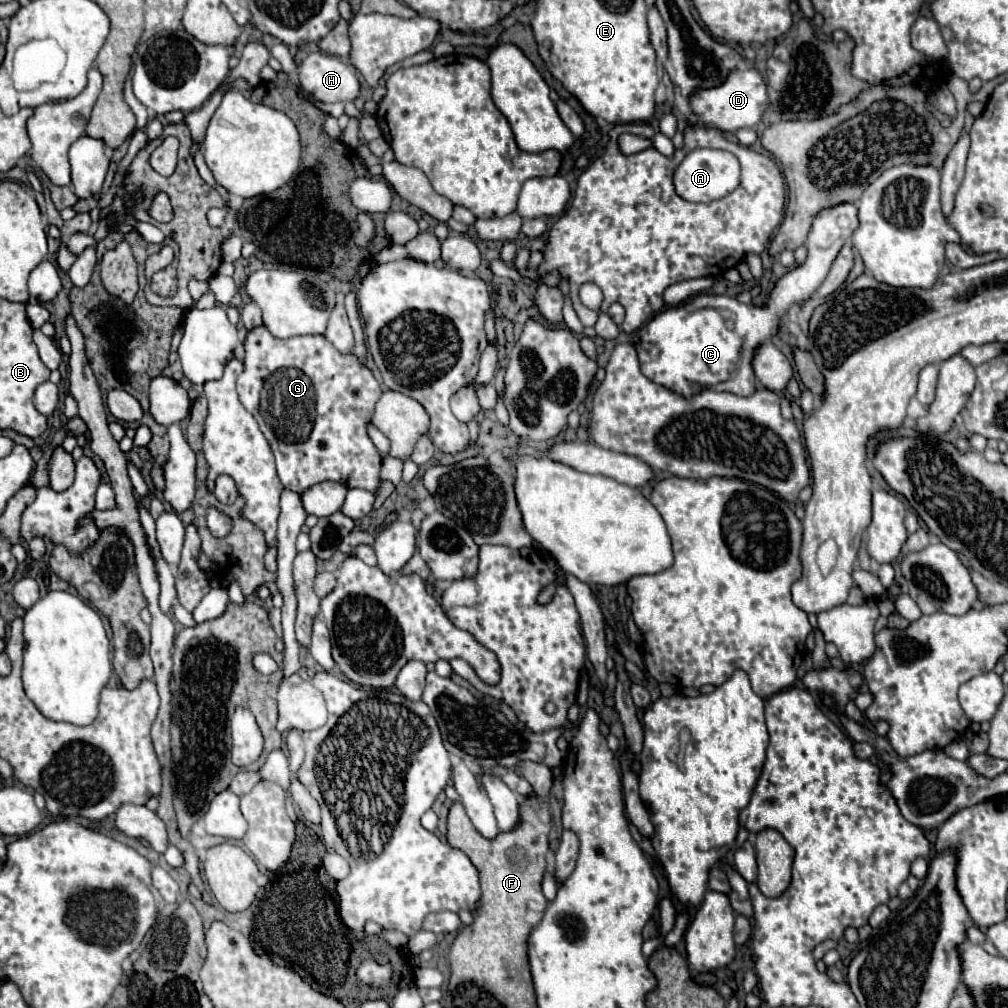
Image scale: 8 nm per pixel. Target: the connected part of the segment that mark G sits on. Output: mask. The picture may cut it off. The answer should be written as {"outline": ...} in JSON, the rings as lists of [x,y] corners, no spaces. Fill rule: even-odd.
{"outline":[[[260,325],[248,331],[244,347],[246,369],[238,377],[238,395],[270,443],[282,485],[294,493],[304,493],[316,483],[340,481],[342,485],[360,487],[376,495],[380,491],[382,459],[370,441],[366,427],[374,415],[374,405],[380,399],[382,389],[370,369],[352,353],[340,355],[322,335],[278,339],[270,335],[264,325]]]}

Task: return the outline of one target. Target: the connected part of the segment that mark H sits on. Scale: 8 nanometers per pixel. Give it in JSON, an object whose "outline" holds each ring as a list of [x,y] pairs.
{"outline":[[[322,51],[310,53],[300,63],[300,83],[318,101],[354,101],[360,93],[358,77],[352,67],[338,57],[330,57]]]}

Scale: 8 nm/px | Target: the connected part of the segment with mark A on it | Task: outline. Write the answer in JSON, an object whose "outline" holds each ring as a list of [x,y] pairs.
{"outline":[[[694,149],[684,161],[674,169],[674,189],[676,193],[692,203],[710,203],[732,193],[740,183],[740,163],[738,159],[722,149]]]}

